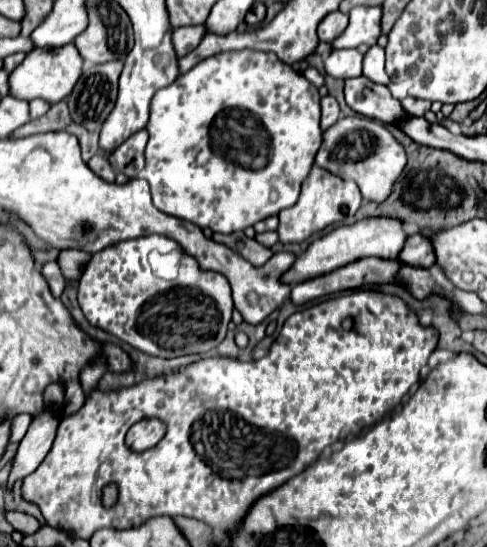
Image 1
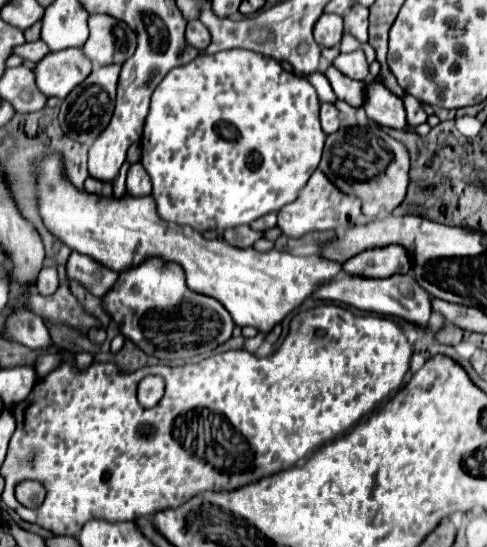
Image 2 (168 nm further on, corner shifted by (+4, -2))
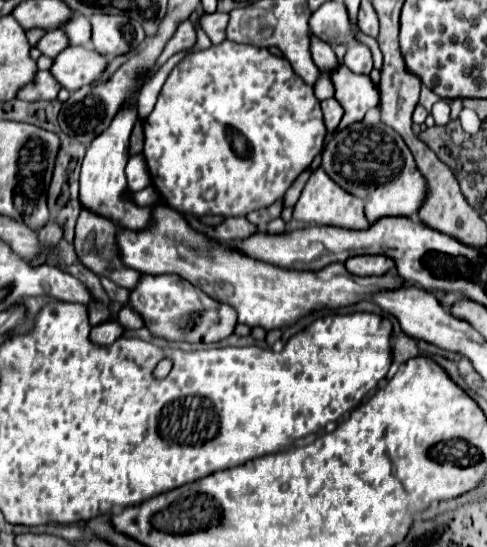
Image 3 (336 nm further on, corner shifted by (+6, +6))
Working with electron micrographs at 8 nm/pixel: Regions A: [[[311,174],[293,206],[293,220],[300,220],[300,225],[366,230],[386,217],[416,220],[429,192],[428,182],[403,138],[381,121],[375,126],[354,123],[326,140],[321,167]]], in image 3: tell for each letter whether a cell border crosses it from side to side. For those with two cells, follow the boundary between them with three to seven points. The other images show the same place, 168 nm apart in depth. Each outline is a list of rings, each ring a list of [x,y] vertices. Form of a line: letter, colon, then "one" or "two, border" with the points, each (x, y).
A: two, border (321, 166), (341, 187), (364, 201), (364, 215), (370, 225)

